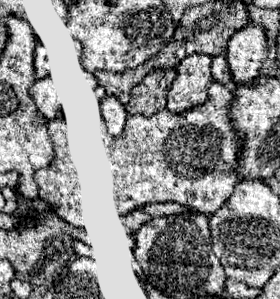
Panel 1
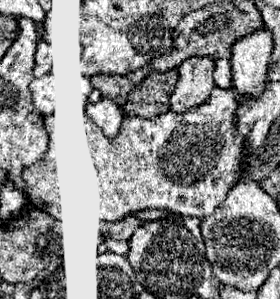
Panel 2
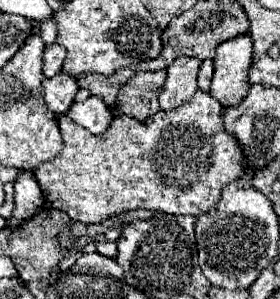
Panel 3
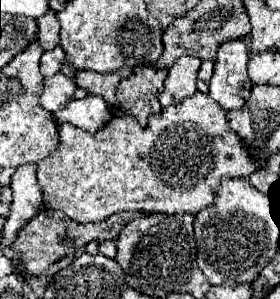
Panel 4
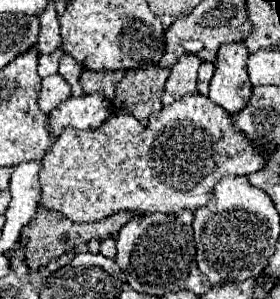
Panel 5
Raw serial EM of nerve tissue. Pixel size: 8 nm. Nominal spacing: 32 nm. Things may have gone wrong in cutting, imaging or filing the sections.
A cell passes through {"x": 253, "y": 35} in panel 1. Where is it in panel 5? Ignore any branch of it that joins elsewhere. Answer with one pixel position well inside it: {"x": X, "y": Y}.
{"x": 231, "y": 88}

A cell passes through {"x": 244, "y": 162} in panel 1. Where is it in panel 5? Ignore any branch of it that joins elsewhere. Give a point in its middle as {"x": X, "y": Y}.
{"x": 272, "y": 111}

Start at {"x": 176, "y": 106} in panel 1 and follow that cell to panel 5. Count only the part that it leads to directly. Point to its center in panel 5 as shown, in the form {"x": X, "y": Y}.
{"x": 183, "y": 82}

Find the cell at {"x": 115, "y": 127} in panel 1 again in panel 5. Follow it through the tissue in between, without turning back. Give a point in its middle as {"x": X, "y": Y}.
{"x": 89, "y": 112}

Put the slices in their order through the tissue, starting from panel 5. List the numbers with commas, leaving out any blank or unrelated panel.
5, 4, 3, 2, 1

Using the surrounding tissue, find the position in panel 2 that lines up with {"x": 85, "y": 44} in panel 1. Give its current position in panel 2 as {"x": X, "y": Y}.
{"x": 89, "y": 48}

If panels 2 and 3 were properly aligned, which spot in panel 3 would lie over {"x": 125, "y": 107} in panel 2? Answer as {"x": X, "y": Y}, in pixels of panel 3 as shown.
{"x": 115, "y": 108}

